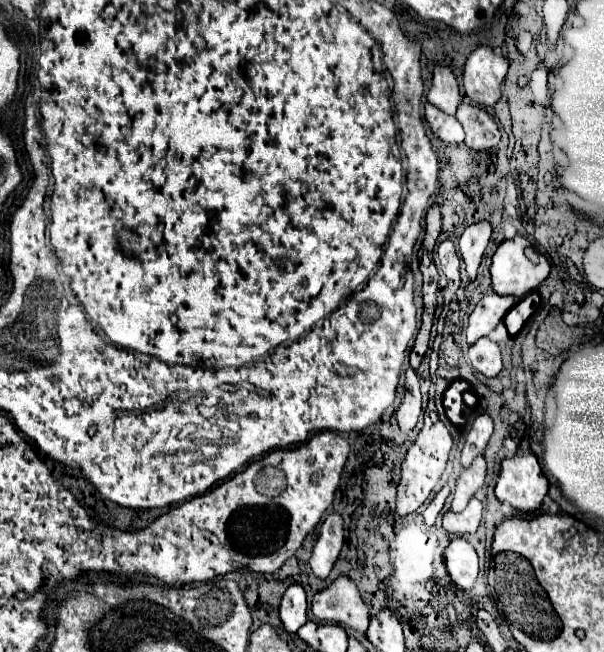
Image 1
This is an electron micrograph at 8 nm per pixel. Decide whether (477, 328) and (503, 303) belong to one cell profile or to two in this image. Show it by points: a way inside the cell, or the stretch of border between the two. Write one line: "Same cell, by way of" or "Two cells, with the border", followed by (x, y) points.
Same cell, by way of (489, 313)

